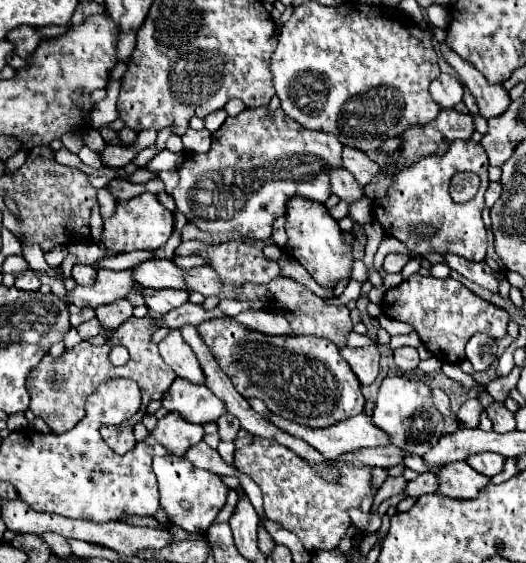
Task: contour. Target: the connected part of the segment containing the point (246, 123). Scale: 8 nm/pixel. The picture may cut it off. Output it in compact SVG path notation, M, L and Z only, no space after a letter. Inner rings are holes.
M266 107L246 109L238 117L228 117L224 127L212 135L212 147L206 153L186 155L182 167L178 169L180 181L172 191L178 211L182 211L190 223L200 231L208 233L230 233L236 231L242 237L254 241L266 241L272 237L274 219L286 215L286 205L292 197L302 195L304 199L326 203L332 195L330 191L330 173L332 169L342 167L340 159L342 143L328 133L316 133L300 127L294 119L288 119L282 111L276 117L268 117Z

